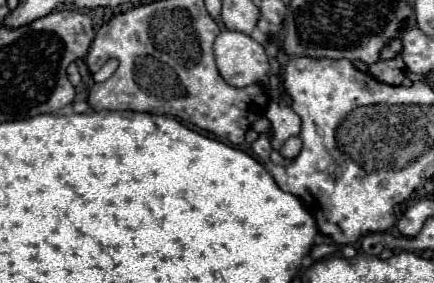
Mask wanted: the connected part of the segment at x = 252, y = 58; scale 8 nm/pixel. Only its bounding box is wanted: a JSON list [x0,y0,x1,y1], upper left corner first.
[214,30,270,88]

